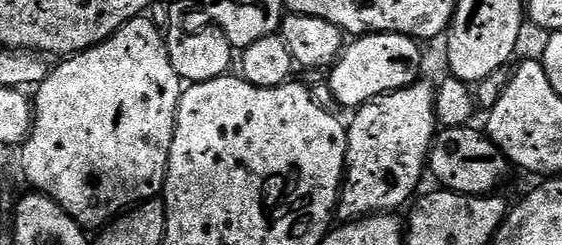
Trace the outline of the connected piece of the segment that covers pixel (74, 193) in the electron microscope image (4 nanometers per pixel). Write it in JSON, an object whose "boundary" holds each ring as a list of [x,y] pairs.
{"boundary":[[[140,16],[129,20],[117,33],[109,36],[101,44],[90,46],[79,54],[72,54],[64,57],[59,67],[48,73],[46,80],[39,83],[33,94],[33,105],[35,107],[35,125],[31,127],[29,136],[23,141],[18,151],[19,162],[23,165],[23,174],[32,191],[45,194],[52,198],[62,210],[67,211],[68,216],[79,226],[90,228],[99,226],[103,228],[108,225],[116,216],[130,211],[132,208],[155,199],[158,199],[163,192],[163,185],[167,179],[169,168],[169,148],[173,144],[173,132],[175,131],[175,117],[179,101],[183,95],[185,86],[174,71],[170,63],[170,52],[167,51],[167,39],[164,31],[154,26],[147,19],[147,16]]]}

